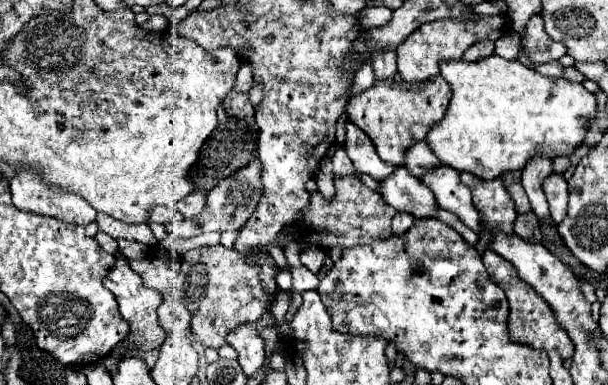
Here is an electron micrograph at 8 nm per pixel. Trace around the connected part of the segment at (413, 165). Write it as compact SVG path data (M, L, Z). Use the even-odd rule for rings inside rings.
M420 141L418 145L414 145L414 147L410 147L410 155L406 155L406 169L414 175L414 177L422 177L426 171L430 171L430 169L434 169L434 167L440 167L442 163L440 163L440 159L432 153L432 149L424 143L424 141Z

